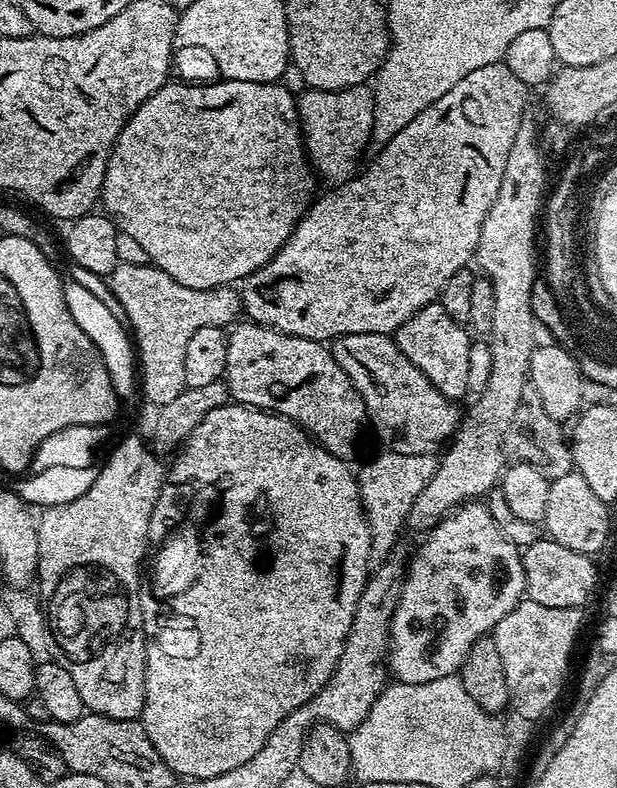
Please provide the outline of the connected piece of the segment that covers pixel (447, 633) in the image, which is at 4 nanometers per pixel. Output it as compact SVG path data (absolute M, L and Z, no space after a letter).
M465 502L461 504L459 508L449 512L448 515L445 516L444 519L441 520L440 523L437 524L435 528L431 529L431 531L429 531L425 536L428 537L426 537L425 540L417 546L416 553L414 553L413 556L410 556L410 559L407 561L406 575L402 581L402 587L400 589L400 601L398 601L396 604L396 609L392 615L392 621L388 627L388 658L386 664L390 669L391 675L395 677L395 679L401 684L421 684L422 682L434 682L438 678L446 678L447 676L457 675L457 673L459 673L460 667L464 665L464 659L470 650L470 646L474 646L474 642L478 642L478 638L489 635L489 633L495 629L496 624L498 622L502 622L502 618L506 618L506 614L510 614L510 610L514 610L517 606L519 606L521 600L525 599L526 596L526 589L524 586L524 557L522 555L521 549L517 548L516 545L511 544L511 542L508 541L506 537L504 537L502 530L494 522L494 518L489 514L487 507L485 507L483 503Z

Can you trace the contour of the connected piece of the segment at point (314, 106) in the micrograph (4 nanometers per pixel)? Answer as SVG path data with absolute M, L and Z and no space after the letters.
M357 86L355 88L343 88L337 92L327 92L321 88L314 88L308 91L305 91L305 96L302 95L298 100L298 111L300 114L300 127L304 134L304 139L306 141L306 151L308 154L308 159L315 171L319 173L321 177L325 176L328 180L333 180L331 183L333 185L339 186L345 184L347 180L352 179L353 176L357 175L358 167L356 168L356 159L364 152L364 147L369 147L370 141L372 139L372 127L374 126L374 110L376 109L376 101L374 99L373 93L371 91L367 92L367 87Z

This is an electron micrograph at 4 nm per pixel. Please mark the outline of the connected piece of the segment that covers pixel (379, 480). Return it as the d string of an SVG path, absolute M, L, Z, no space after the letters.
M381 451L381 456L376 456L361 472L358 472L360 486L360 505L364 508L364 515L368 517L368 527L373 530L384 528L397 520L402 526L408 524L408 515L412 512L412 504L422 494L426 482L436 472L438 463L435 455L423 456L422 454L398 454L397 452Z

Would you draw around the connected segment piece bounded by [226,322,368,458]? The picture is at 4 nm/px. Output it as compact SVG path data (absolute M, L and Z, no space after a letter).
M237 323L228 332L226 383L229 397L233 401L248 405L249 408L263 408L265 412L275 412L277 416L293 420L330 454L341 458L354 455L356 439L359 438L364 424L366 428L368 412L364 409L358 390L350 382L342 366L338 366L331 351L318 340L307 340L285 332L275 332L265 324L243 323Z

